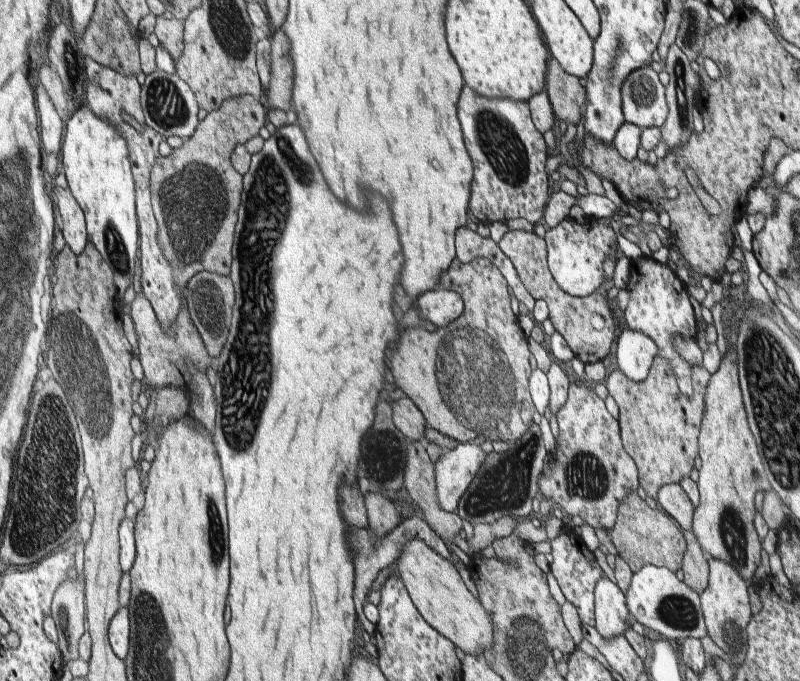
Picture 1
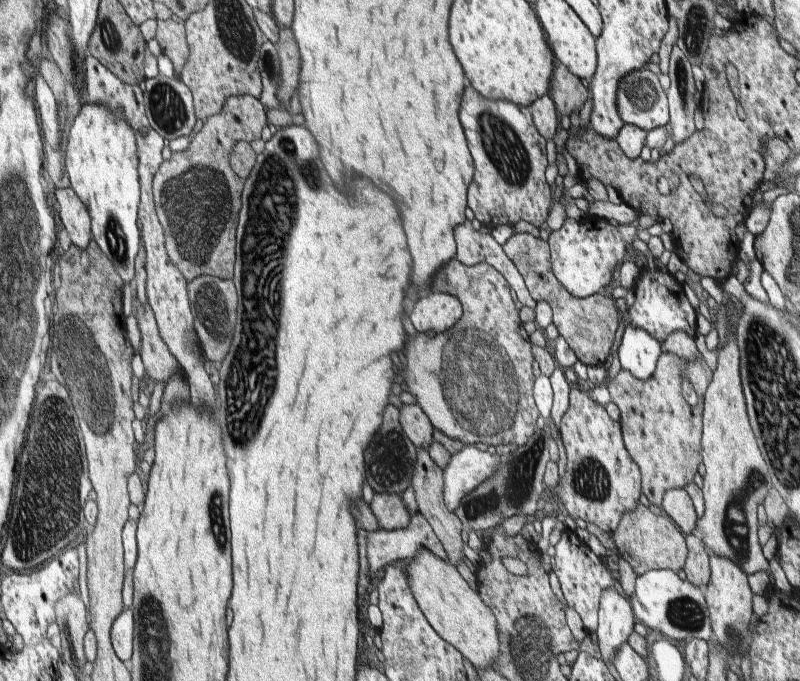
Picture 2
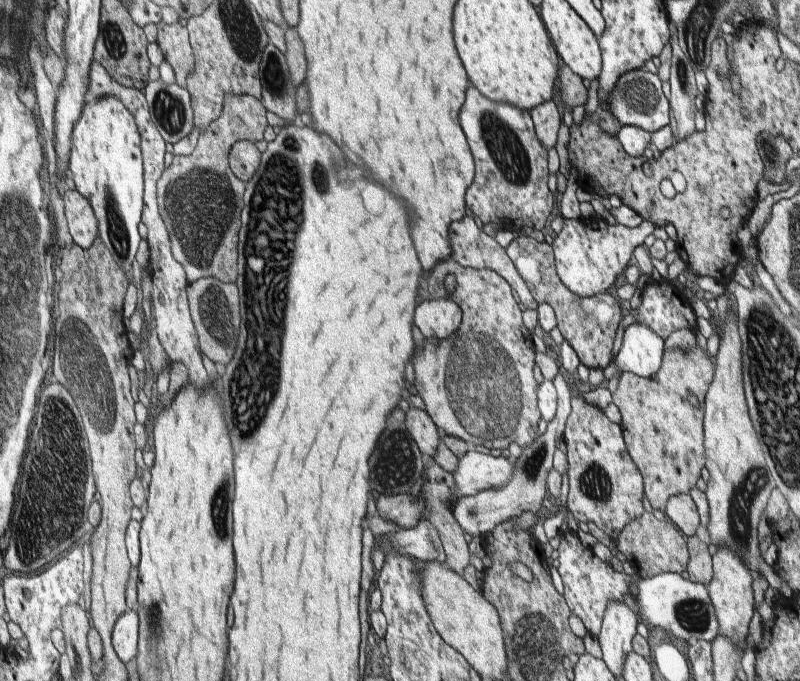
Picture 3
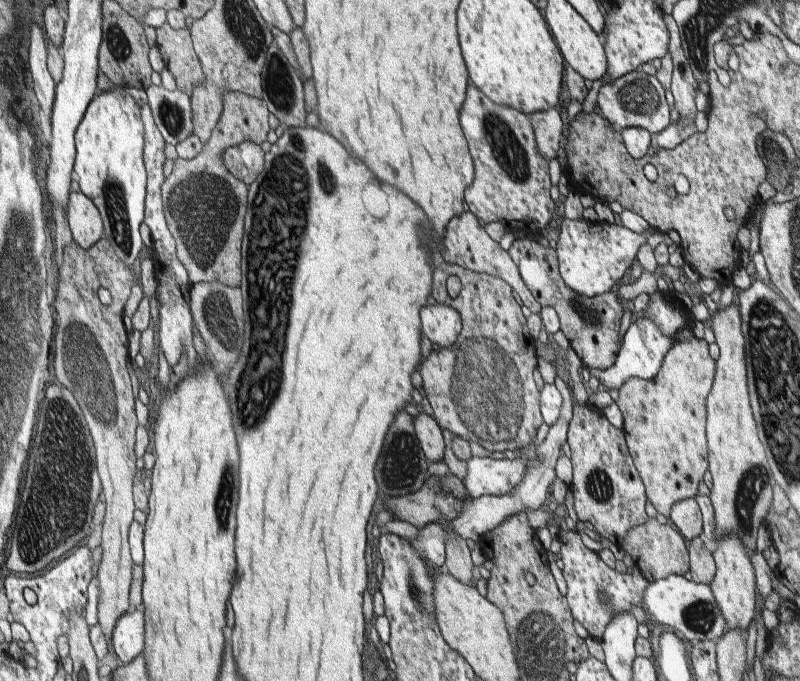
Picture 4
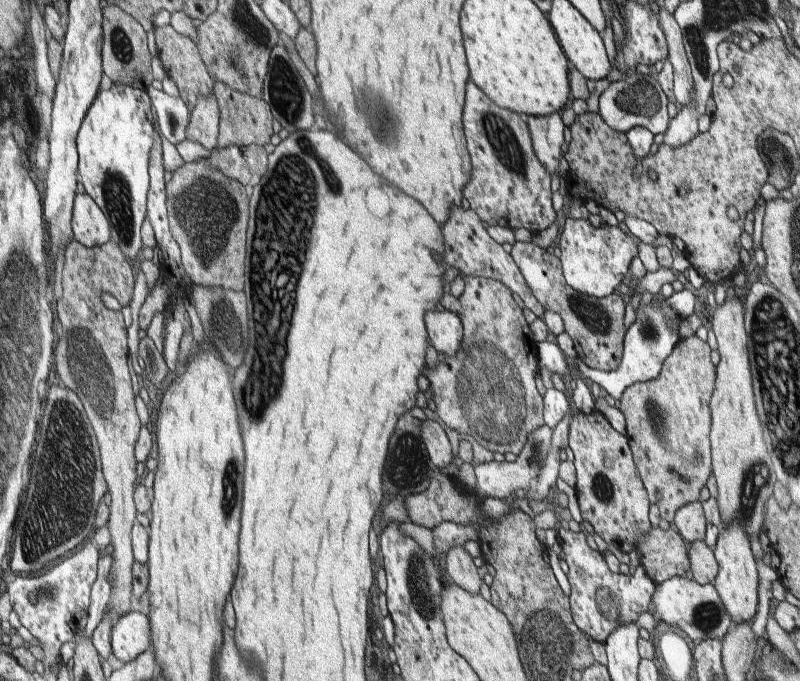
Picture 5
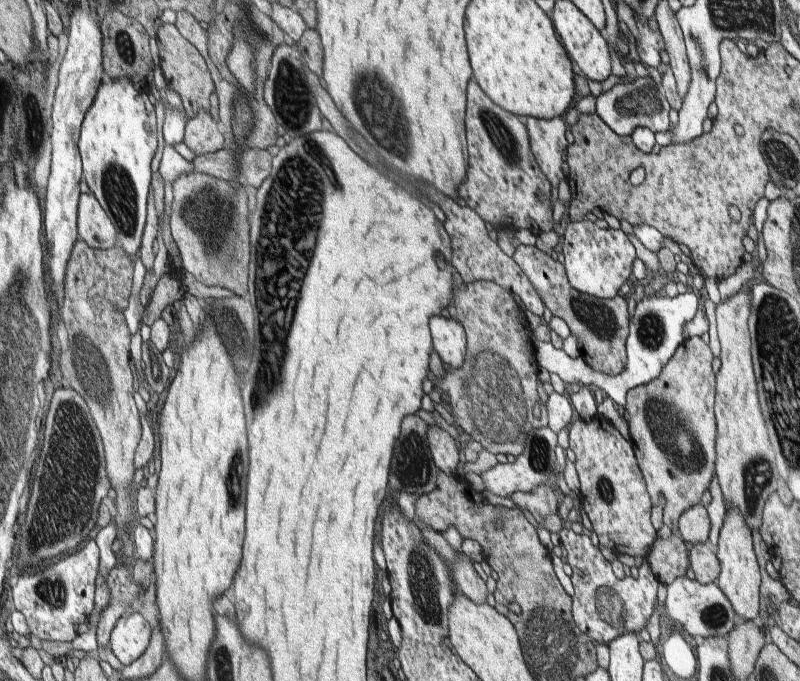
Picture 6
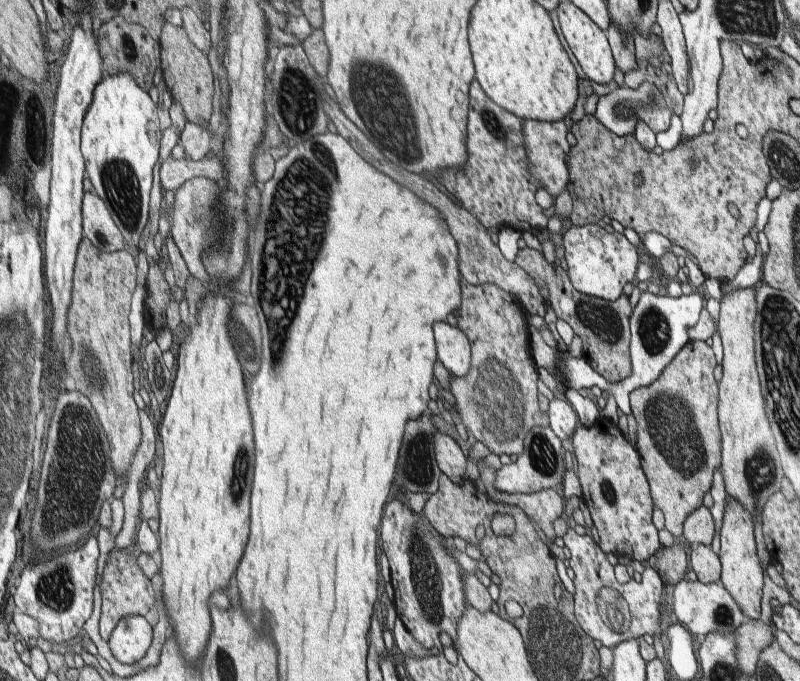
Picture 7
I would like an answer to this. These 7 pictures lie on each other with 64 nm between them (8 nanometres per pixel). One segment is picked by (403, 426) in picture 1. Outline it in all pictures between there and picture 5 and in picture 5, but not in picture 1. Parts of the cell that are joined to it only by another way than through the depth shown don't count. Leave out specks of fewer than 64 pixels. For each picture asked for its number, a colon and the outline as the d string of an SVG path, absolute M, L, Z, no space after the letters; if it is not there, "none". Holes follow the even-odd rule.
2: M401 404L399 424L405 436L415 444L415 448L427 450L427 446L433 442L431 432L435 428L431 426L429 418L423 414L423 410L417 404Z
3: M411 406L405 412L405 428L407 428L409 436L413 438L413 442L417 444L417 448L421 450L421 454L423 456L433 456L441 434L437 432L437 426L427 416L427 412Z
4: M419 410L417 416L413 416L413 430L415 430L415 438L421 444L421 450L423 450L425 458L429 462L439 462L441 456L443 456L445 434L439 432L441 428L433 420L433 416L427 416Z
5: M431 416L427 420L423 420L419 426L419 432L421 432L423 444L425 444L427 456L435 464L435 468L441 468L441 466L447 466L453 462L451 452L449 452L449 442L443 434L443 426L437 420L433 420Z

